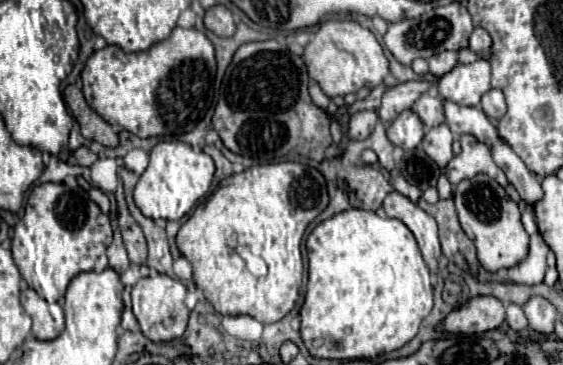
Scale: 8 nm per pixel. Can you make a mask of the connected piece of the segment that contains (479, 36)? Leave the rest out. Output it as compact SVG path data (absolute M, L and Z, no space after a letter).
M477 27L477 29L473 31L471 39L469 39L469 49L471 49L473 53L477 53L477 55L481 55L481 57L487 59L489 53L491 53L491 37L489 37L489 33L487 33L485 29Z

